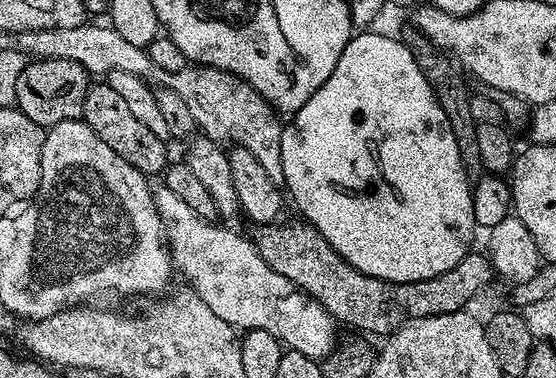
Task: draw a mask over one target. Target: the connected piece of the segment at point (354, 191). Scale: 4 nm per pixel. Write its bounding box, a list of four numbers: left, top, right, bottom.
[281,31,479,283]

